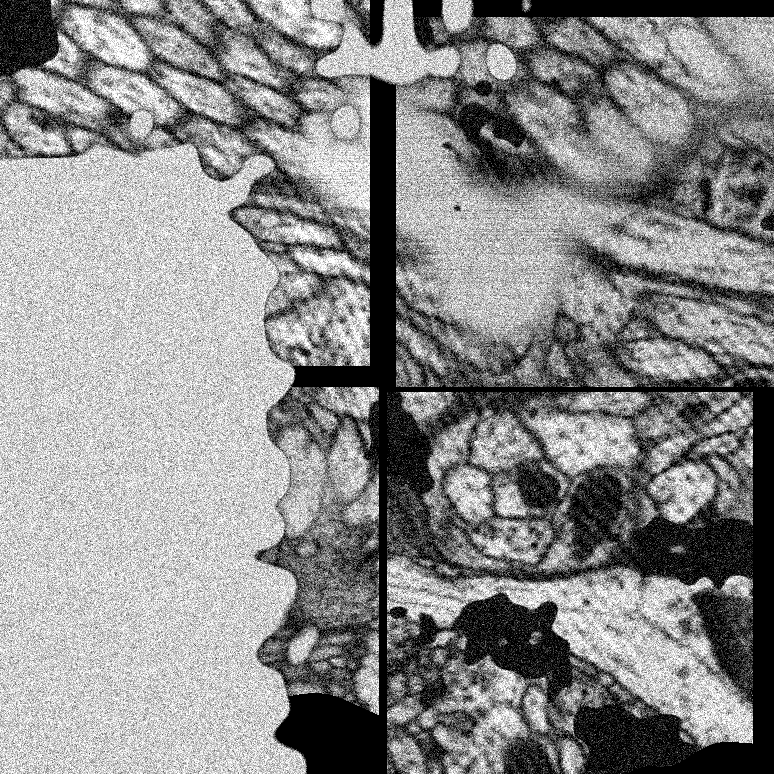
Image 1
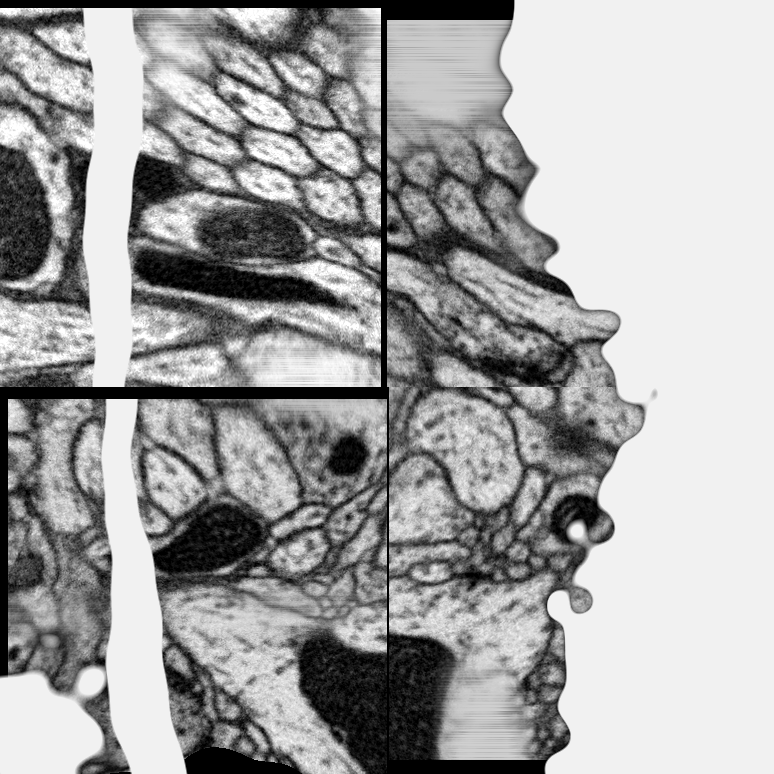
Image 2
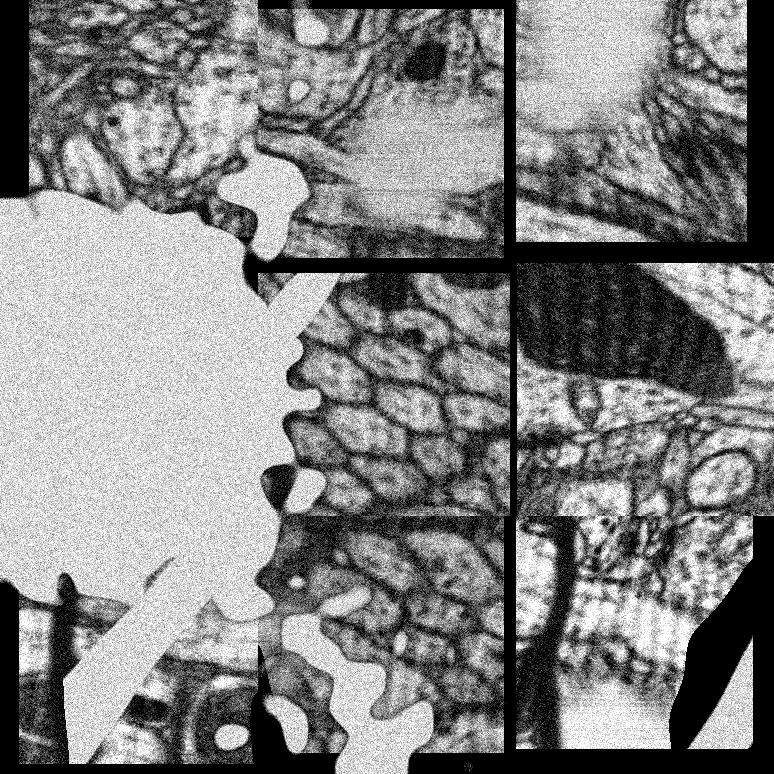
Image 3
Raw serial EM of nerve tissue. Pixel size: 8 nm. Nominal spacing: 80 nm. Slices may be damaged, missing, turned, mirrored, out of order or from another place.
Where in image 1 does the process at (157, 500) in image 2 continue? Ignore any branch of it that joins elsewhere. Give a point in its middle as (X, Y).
(528, 492)

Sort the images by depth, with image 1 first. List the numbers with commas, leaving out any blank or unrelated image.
1, 3, 2

